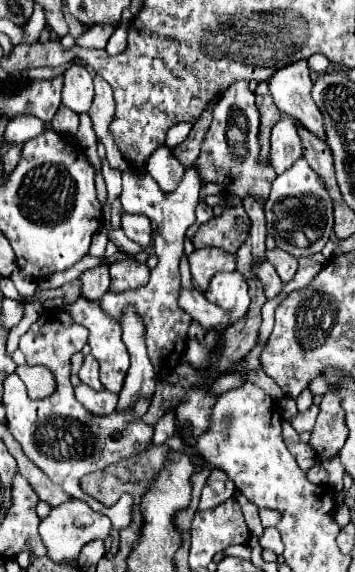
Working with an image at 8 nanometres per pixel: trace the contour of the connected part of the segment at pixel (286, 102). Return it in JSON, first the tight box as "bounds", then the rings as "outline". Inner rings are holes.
{"bounds":[269,61,327,141],"outline":[[[307,61],[279,69],[279,73],[275,73],[275,77],[269,81],[269,89],[279,111],[293,115],[307,131],[325,141],[327,135],[323,127],[323,115],[311,97],[311,87],[313,83],[309,77]]]}

